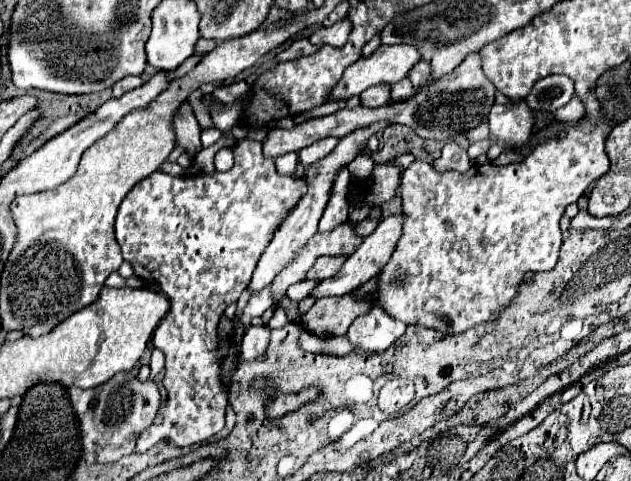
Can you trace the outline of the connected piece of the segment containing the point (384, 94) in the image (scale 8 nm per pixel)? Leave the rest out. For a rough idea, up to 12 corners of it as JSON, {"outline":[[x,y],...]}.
{"outline":[[390,85],[370,87],[360,95],[364,107],[390,101]]}

